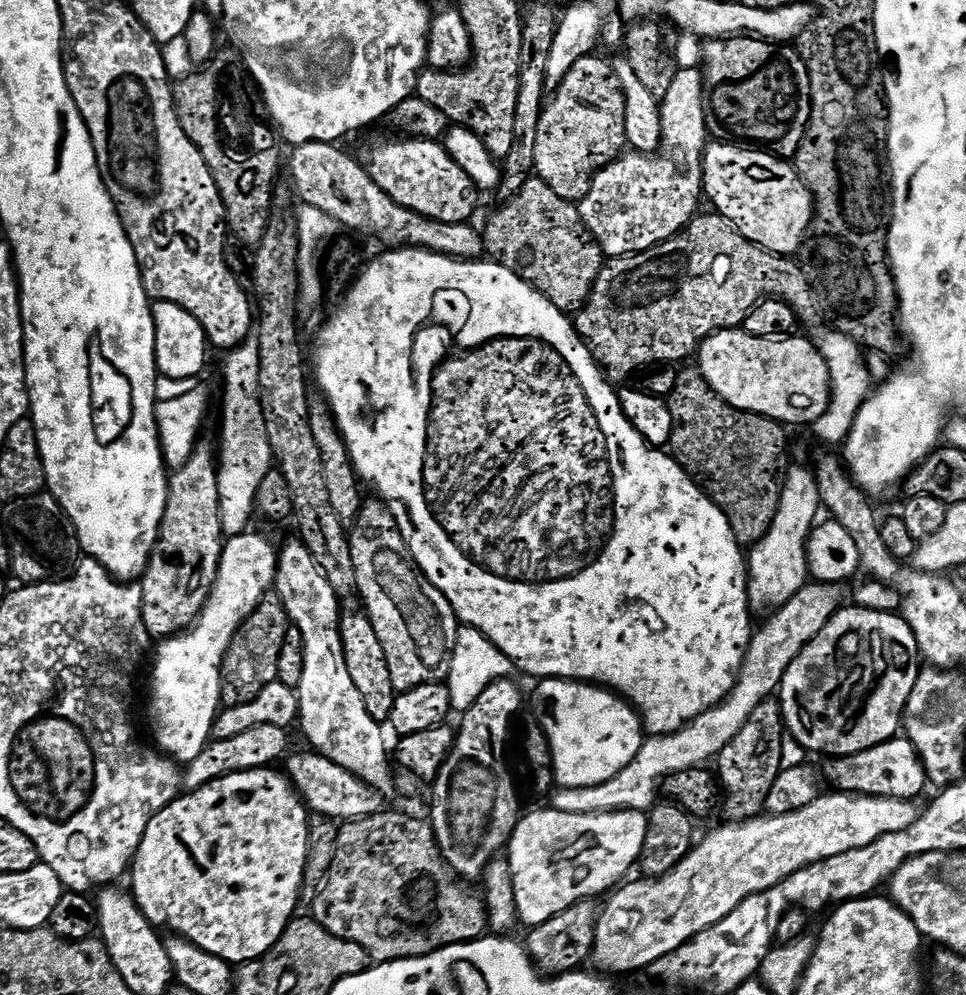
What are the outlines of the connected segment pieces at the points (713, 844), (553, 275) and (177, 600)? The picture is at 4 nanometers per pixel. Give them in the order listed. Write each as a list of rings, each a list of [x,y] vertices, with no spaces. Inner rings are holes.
[[[821,794],[814,802],[802,804],[797,812],[790,814],[761,814],[755,820],[725,823],[725,828],[716,828],[704,841],[700,840],[688,856],[678,862],[672,872],[660,879],[637,878],[633,884],[625,883],[617,887],[603,901],[604,908],[602,904],[596,917],[591,967],[597,973],[616,977],[623,972],[640,972],[651,964],[652,967],[659,965],[660,960],[666,958],[666,954],[676,952],[684,944],[689,944],[695,936],[702,934],[702,930],[722,922],[722,918],[726,918],[726,914],[746,902],[746,898],[770,890],[775,884],[790,878],[795,871],[806,866],[829,860],[838,854],[865,848],[886,834],[906,830],[914,824],[920,813],[919,807],[916,808],[917,805],[913,801],[855,794],[832,795],[836,796]]]
[[[530,178],[512,197],[509,204],[504,204],[492,216],[488,229],[483,229],[484,251],[495,263],[506,266],[518,278],[532,284],[554,306],[564,313],[572,314],[584,307],[598,274],[604,269],[606,257],[598,241],[592,237],[592,231],[584,225],[580,209],[566,198],[558,198],[546,182],[539,178]]]
[[[200,444],[168,481],[168,501],[148,568],[139,581],[142,622],[149,637],[163,642],[192,627],[212,593],[226,537],[218,506],[218,467],[214,448]]]

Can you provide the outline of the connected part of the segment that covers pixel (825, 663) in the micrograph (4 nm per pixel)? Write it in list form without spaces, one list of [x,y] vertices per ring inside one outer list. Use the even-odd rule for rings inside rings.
[[[841,607],[781,680],[778,699],[787,735],[827,758],[853,756],[886,743],[901,731],[904,707],[921,671],[918,642],[903,616]]]

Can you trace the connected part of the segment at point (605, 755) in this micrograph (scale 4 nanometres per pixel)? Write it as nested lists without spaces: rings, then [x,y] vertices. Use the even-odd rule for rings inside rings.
[[[544,678],[539,681],[536,693],[530,696],[530,708],[534,711],[534,718],[542,726],[546,738],[550,742],[552,751],[552,769],[556,775],[557,785],[563,788],[594,787],[600,783],[609,782],[626,766],[633,762],[639,748],[645,742],[644,725],[640,723],[640,716],[627,700],[616,695],[615,692],[586,684],[575,680],[553,680]]]

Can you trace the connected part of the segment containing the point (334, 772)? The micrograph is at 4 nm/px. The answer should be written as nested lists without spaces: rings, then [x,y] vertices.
[[[315,750],[307,751],[296,753],[293,751],[287,757],[286,775],[291,780],[292,787],[296,789],[296,795],[304,801],[309,813],[328,816],[337,822],[347,822],[349,820],[366,820],[375,817],[381,811],[381,793],[374,788],[369,788],[357,776],[342,770],[342,766],[330,762],[330,758],[321,756]]]

